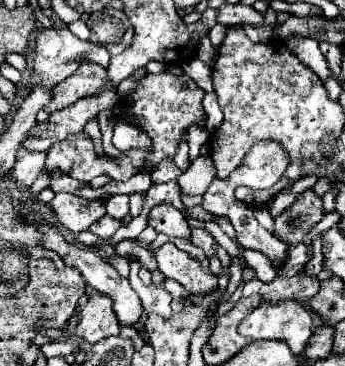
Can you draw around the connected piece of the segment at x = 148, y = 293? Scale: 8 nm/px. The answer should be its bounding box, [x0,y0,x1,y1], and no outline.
[129,259,171,317]

